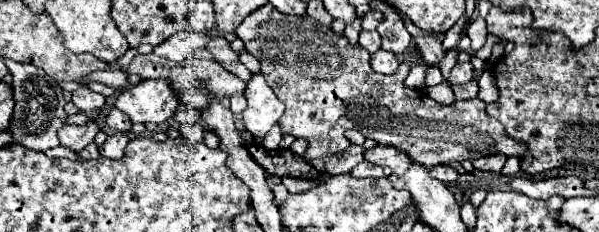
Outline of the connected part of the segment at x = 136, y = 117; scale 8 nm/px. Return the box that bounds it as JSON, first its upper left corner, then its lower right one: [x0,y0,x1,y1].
[116,79,176,123]

